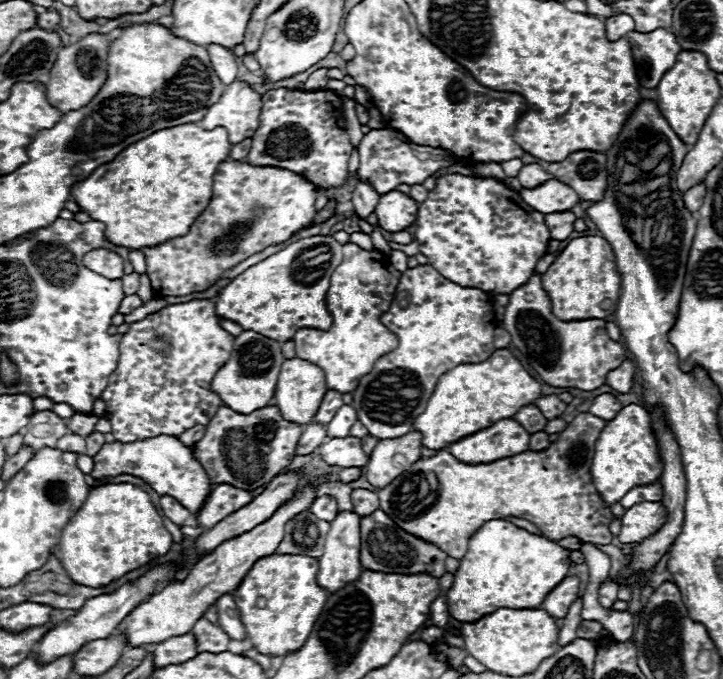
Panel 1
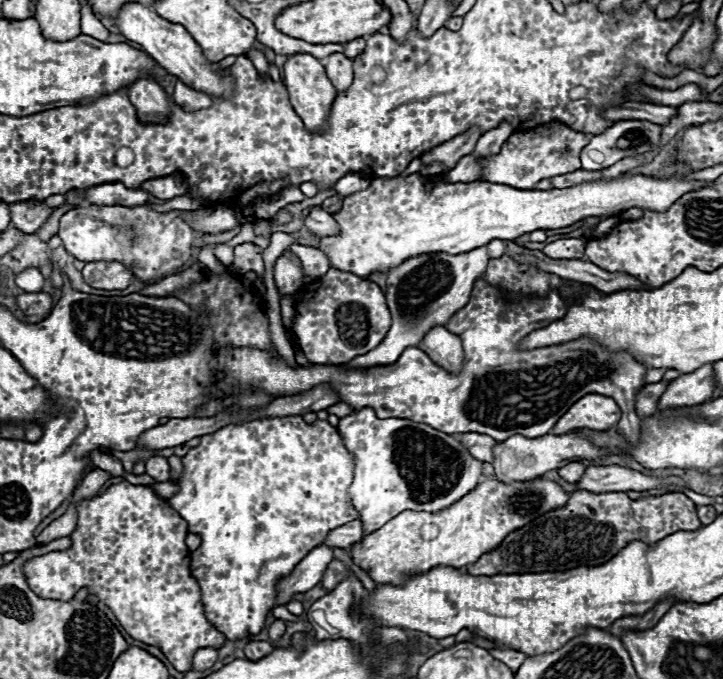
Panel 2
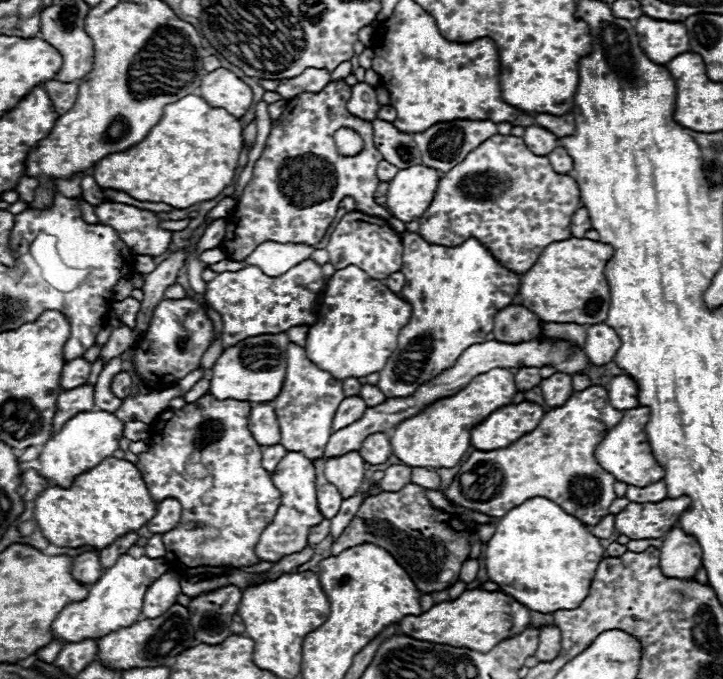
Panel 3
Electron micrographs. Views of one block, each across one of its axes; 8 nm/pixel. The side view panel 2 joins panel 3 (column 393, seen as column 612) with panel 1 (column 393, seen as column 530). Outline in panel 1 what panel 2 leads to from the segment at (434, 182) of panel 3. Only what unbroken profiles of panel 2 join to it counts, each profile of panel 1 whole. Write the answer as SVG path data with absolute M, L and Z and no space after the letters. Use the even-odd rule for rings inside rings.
M398 190L382 194L376 206L378 226L388 232L406 230L416 220L416 214L418 214L418 202Z

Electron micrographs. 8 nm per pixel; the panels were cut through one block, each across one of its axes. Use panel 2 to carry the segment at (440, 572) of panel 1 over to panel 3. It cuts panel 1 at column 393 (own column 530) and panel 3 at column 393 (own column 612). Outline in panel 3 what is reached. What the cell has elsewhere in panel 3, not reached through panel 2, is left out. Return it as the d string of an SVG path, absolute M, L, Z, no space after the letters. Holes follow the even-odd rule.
M408 484L398 492L380 492L366 498L352 522L332 544L332 556L362 542L380 544L382 548L388 548L392 556L396 556L398 564L412 576L418 590L426 594L426 584L428 592L438 590L440 572L452 570L454 580L458 578L462 564L470 558L470 534L472 528L458 516L434 508L424 496L424 488Z

